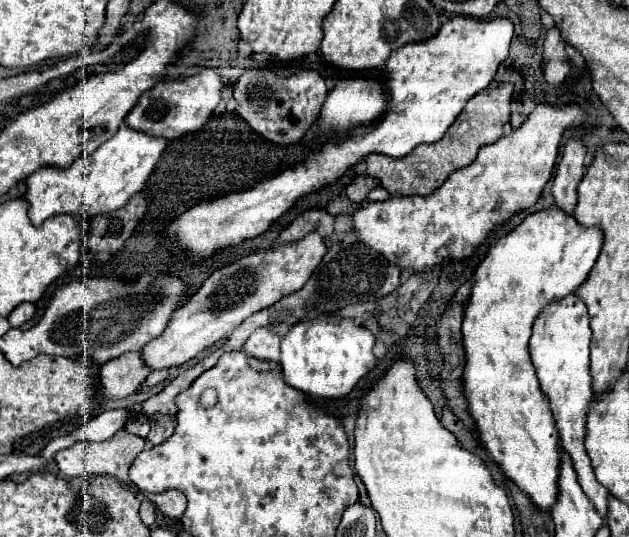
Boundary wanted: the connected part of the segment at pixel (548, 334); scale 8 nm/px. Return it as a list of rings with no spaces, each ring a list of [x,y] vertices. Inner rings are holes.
[[[569,294],[557,302],[549,302],[537,316],[533,324],[533,336],[529,342],[529,352],[533,366],[537,370],[539,386],[549,400],[549,410],[555,420],[555,428],[559,432],[561,444],[565,452],[573,458],[573,468],[579,476],[581,488],[589,500],[593,500],[599,514],[605,518],[607,514],[607,496],[609,492],[597,482],[589,456],[585,454],[583,438],[585,438],[585,410],[593,398],[591,376],[589,376],[589,342],[591,342],[591,328],[585,304],[577,294]]]

